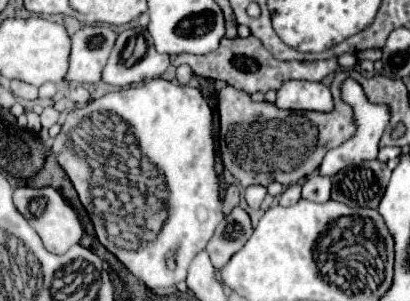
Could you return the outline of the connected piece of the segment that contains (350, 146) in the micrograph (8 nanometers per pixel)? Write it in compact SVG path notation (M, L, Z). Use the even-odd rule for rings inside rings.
M347 79L343 85L341 85L341 95L343 95L343 101L349 103L355 111L355 123L357 123L357 133L345 141L343 145L335 147L335 149L329 149L321 167L319 167L319 173L321 175L335 175L339 173L343 167L347 165L357 165L361 161L371 161L377 157L377 149L379 149L379 139L381 139L381 133L385 131L387 123L389 123L389 109L385 105L373 105L365 99L365 93L361 89L359 83L355 83L353 79Z

